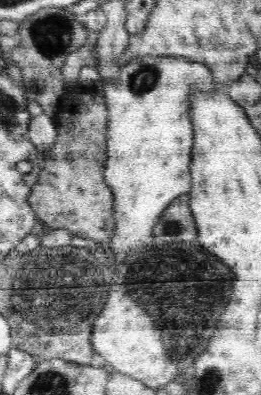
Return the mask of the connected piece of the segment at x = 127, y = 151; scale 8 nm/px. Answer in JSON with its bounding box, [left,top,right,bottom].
[102,56,216,257]

